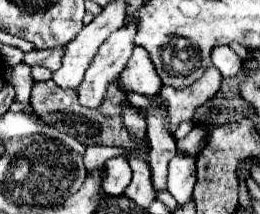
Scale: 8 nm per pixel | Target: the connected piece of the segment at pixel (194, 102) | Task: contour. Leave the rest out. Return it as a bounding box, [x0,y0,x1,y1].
[161,65,221,133]

